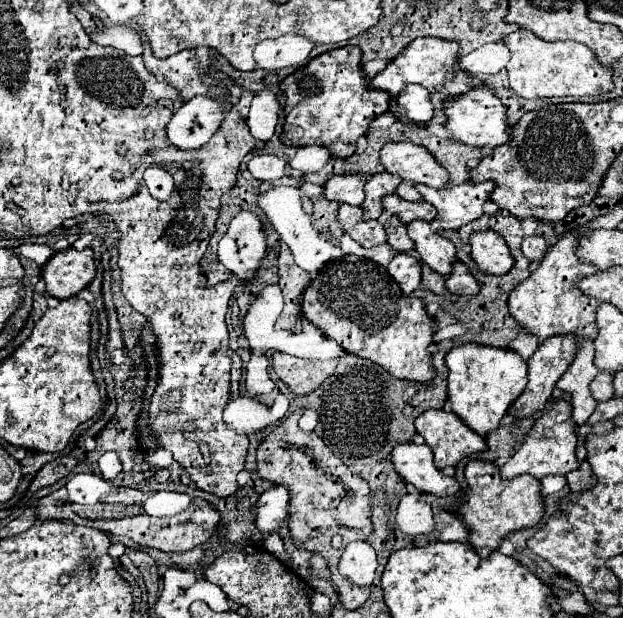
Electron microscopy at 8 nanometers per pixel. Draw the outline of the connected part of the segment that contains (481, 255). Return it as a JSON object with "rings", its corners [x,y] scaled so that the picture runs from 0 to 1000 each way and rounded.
{"rings":[[[782,371],[782,374],[762,374],[753,383],[756,396],[756,419],[769,432],[772,442],[782,445],[811,445],[823,432],[823,416],[814,403],[811,387]]]}

